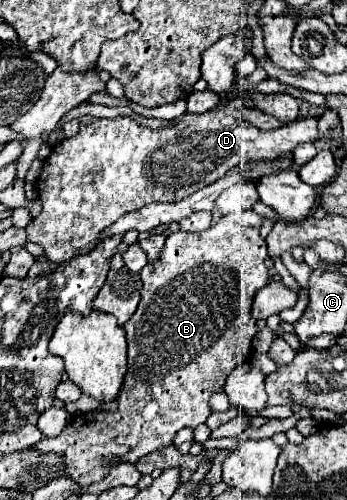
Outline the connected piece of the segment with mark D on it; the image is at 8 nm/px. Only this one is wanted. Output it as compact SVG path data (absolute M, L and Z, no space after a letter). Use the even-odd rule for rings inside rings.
M230 99L224 101L220 107L200 115L184 113L182 117L170 121L168 127L160 129L144 127L132 117L124 115L116 119L96 119L90 125L82 125L74 137L64 139L44 161L42 173L36 181L38 199L42 201L42 213L36 219L32 219L32 223L26 227L28 239L44 247L46 257L50 257L50 261L68 263L72 257L86 255L92 249L96 249L98 233L110 227L118 217L134 209L142 209L142 205L180 201L206 187L208 183L218 181L242 161L276 159L292 151L298 143L312 141L318 135L316 117L298 119L274 131L260 131L242 117L242 109L242 99Z

